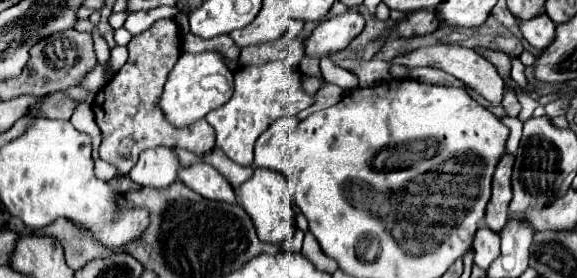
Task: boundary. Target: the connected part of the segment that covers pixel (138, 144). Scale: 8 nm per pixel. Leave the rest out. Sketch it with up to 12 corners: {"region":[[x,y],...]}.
{"region":[[175,20],[129,46],[97,92],[99,158],[129,174],[157,146],[205,156],[207,120],[175,130],[157,108],[181,56]]}

